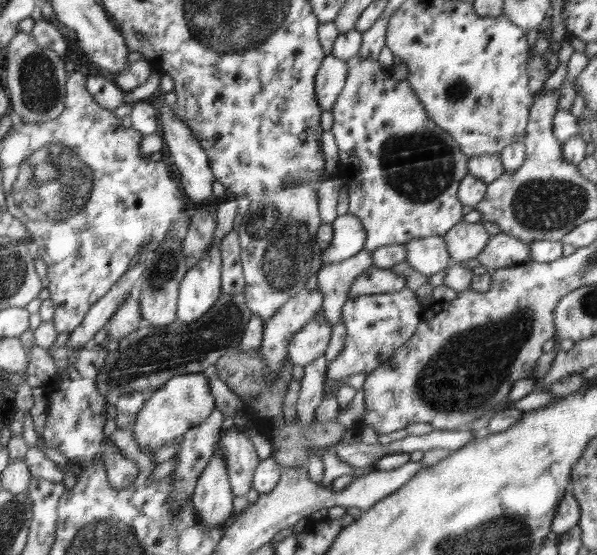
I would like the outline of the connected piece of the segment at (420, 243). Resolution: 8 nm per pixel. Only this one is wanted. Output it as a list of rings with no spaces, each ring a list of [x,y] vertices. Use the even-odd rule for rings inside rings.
[[[442,236],[412,240],[403,245],[406,248],[405,262],[426,277],[443,271],[453,263]]]

